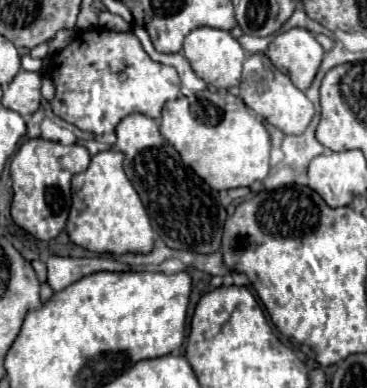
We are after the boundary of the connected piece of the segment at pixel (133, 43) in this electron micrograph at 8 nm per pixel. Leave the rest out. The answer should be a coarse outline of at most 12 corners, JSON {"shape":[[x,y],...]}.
{"shape":[[91,29],[51,59],[51,109],[103,135],[181,93],[133,33]]}

